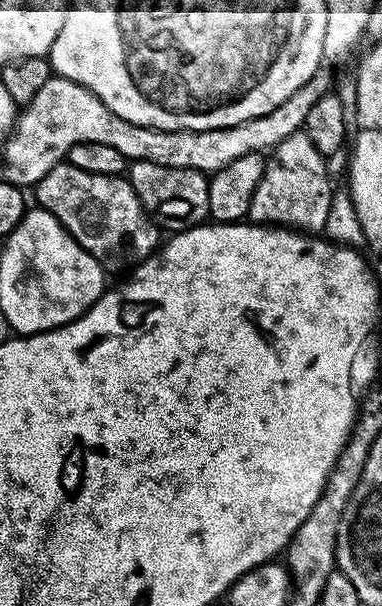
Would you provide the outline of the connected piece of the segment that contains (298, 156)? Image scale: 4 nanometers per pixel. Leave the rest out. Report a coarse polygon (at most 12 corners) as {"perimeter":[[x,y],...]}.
{"perimeter":[[305,130],[269,152],[249,218],[321,232],[336,192]]}

